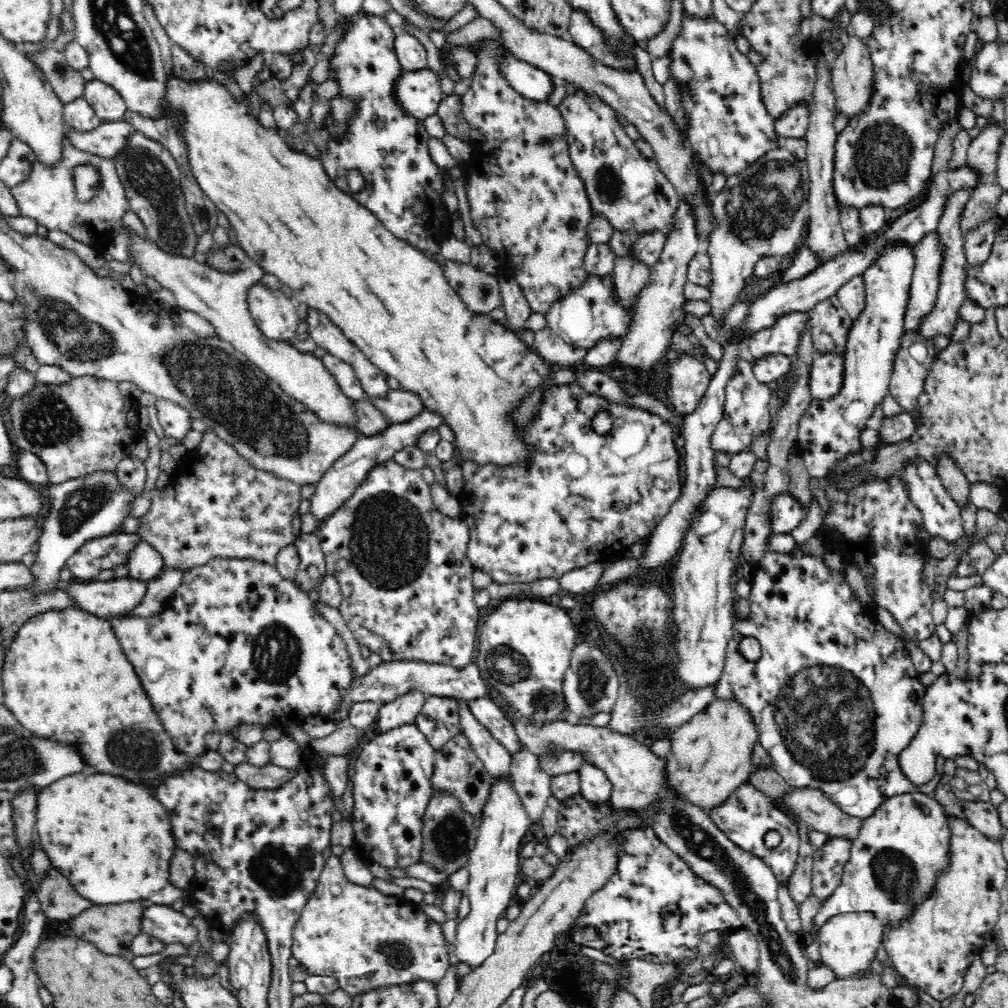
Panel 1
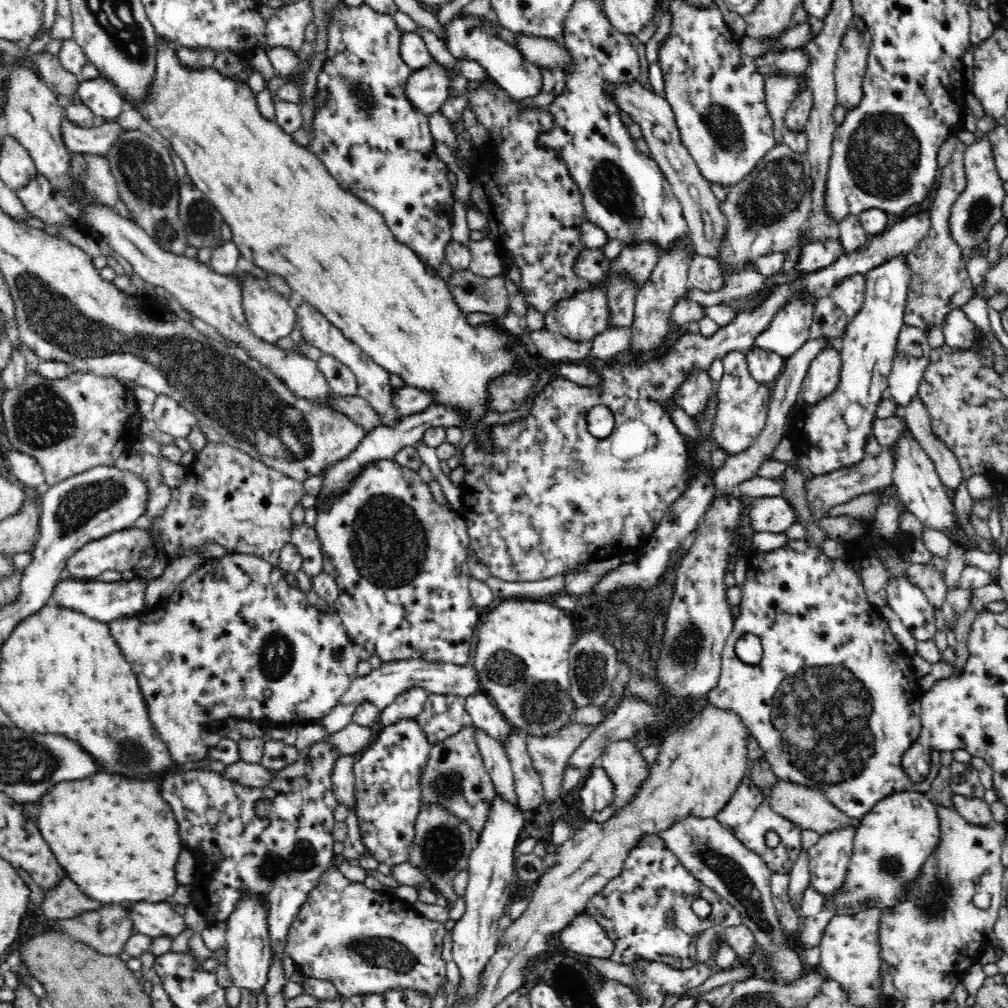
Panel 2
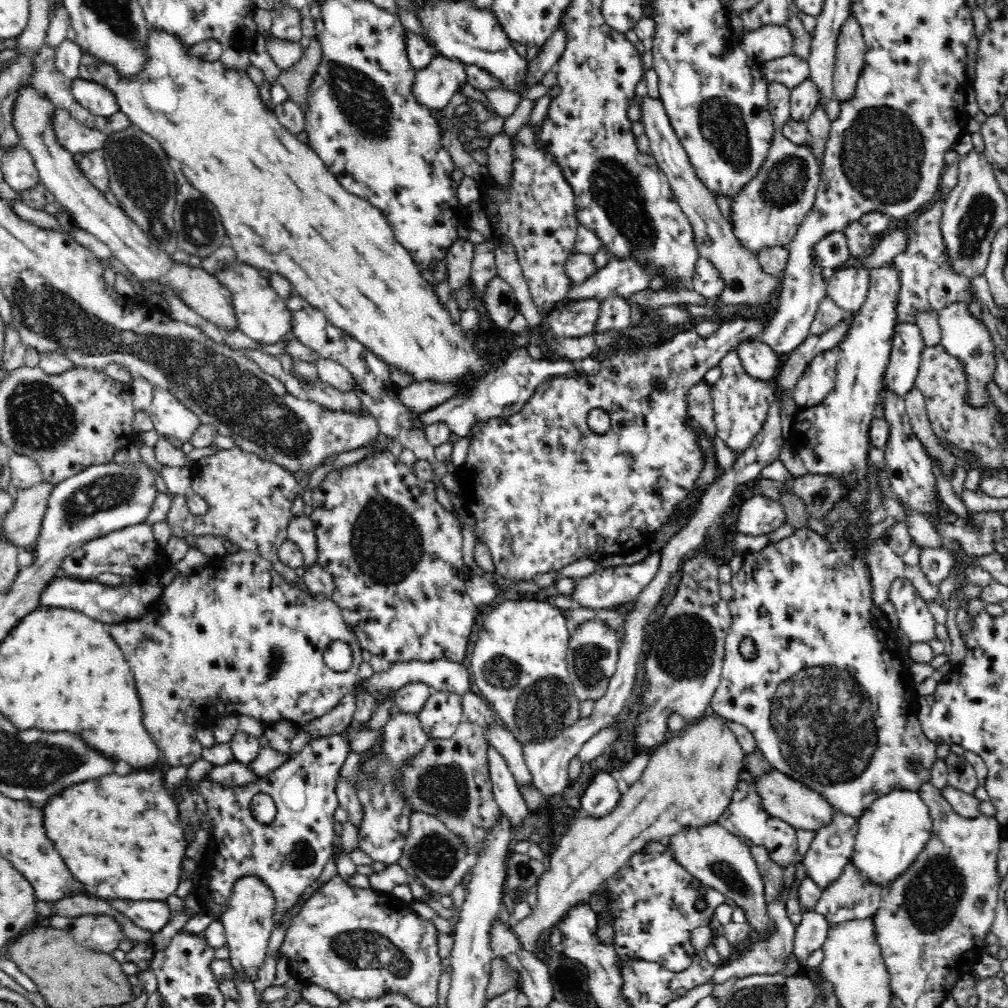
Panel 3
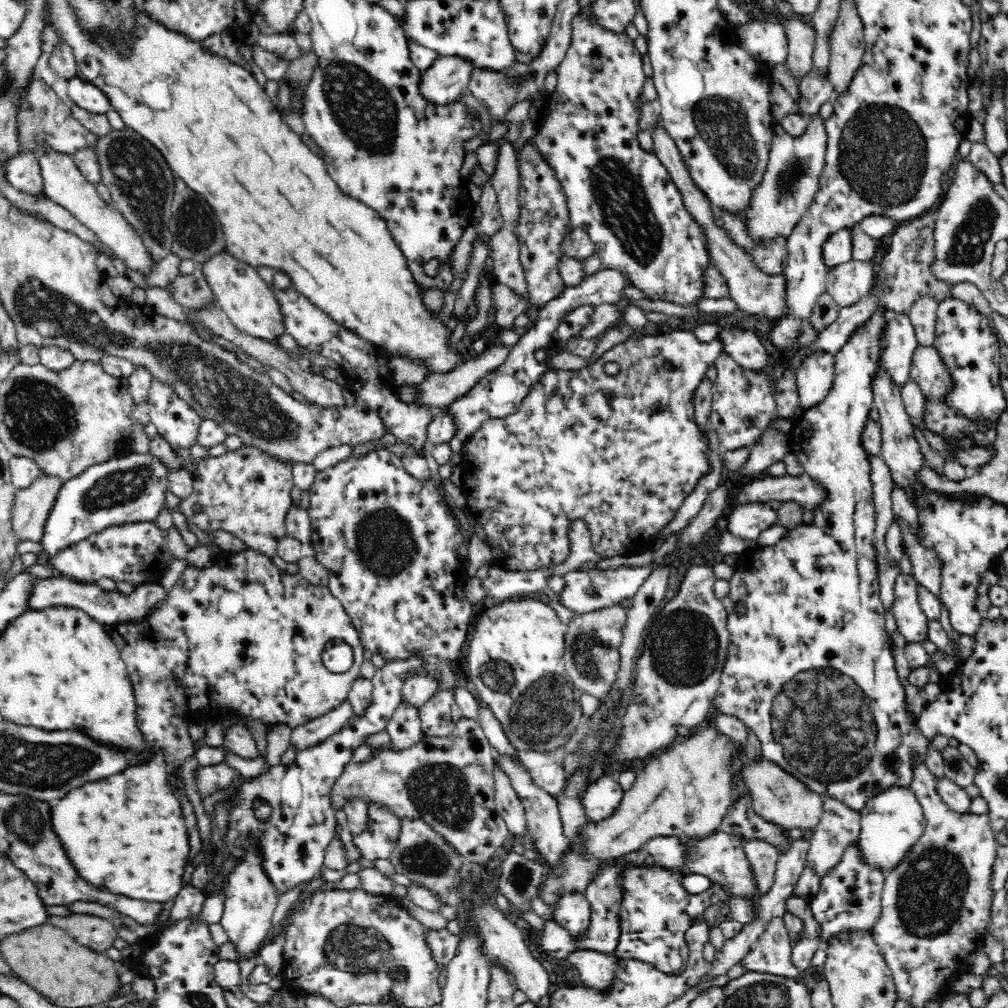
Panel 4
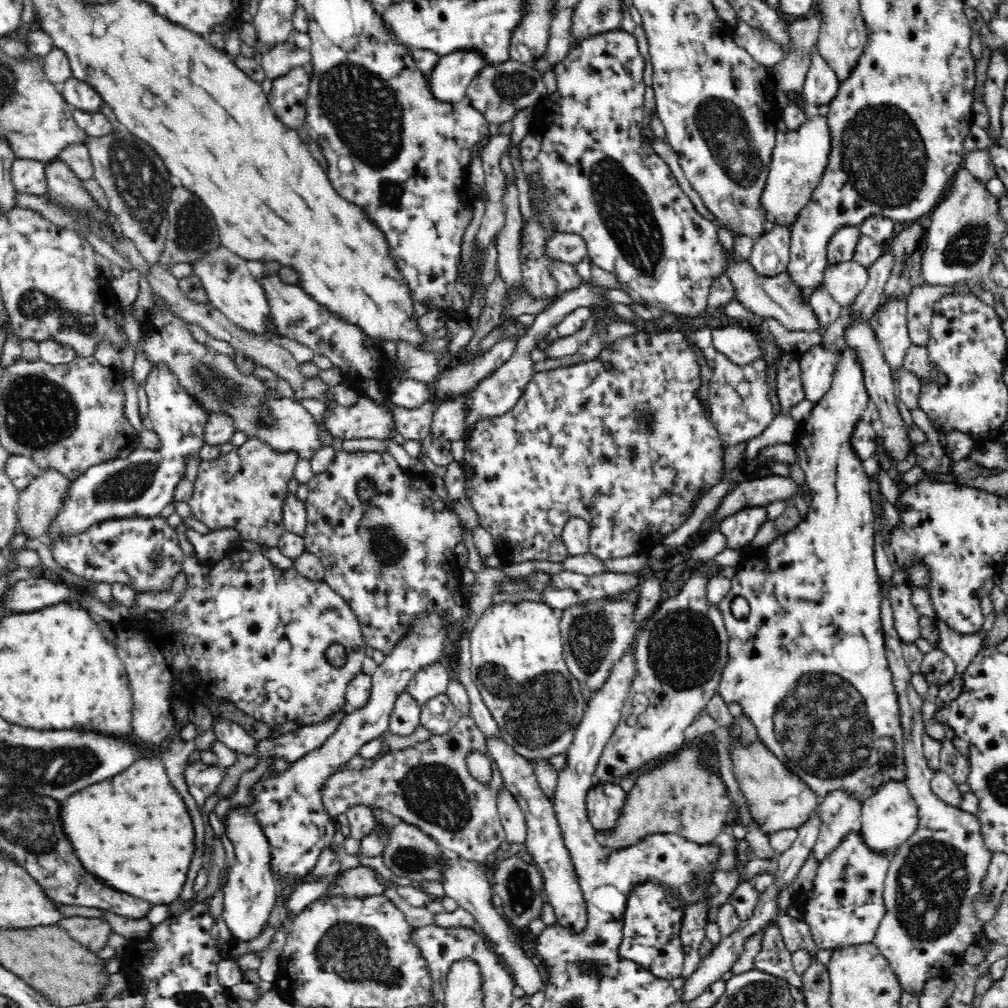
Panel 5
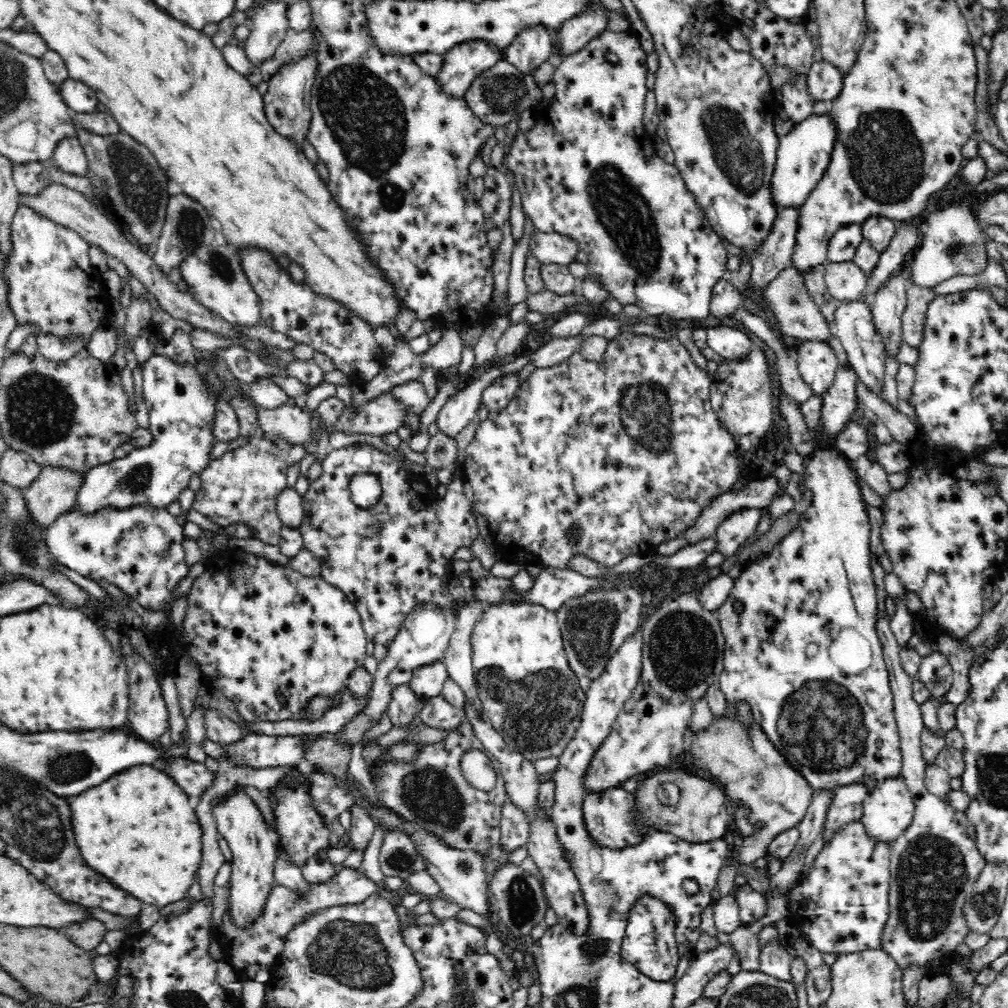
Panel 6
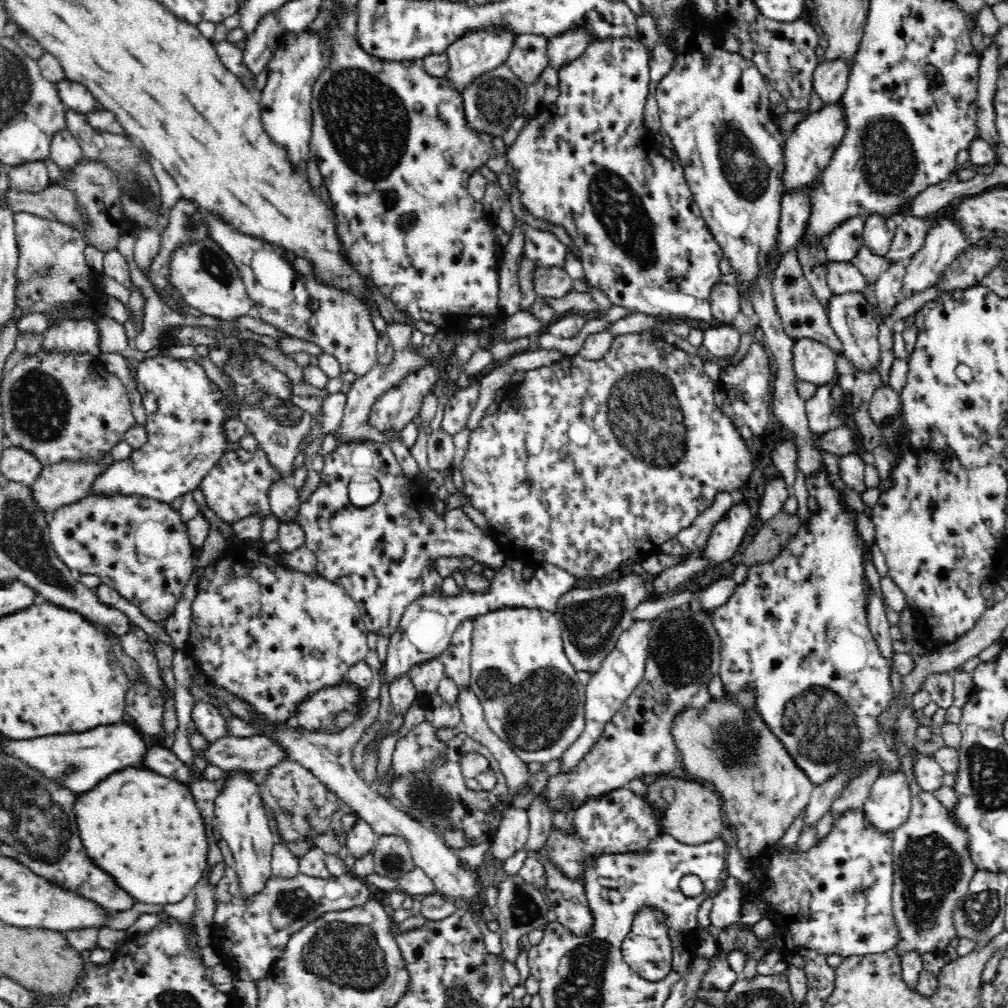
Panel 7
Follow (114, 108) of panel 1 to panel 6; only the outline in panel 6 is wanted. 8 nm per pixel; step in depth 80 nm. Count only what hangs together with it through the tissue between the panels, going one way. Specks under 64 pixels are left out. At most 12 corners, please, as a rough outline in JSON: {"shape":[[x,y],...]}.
{"shape":[[68,78],[58,85],[69,108],[98,112],[96,92]]}

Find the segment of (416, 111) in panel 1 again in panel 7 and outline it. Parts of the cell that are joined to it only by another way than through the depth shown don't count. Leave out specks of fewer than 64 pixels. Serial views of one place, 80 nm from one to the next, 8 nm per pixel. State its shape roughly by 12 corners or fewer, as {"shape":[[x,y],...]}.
{"shape":[[482,28],[445,53],[444,78],[461,94],[506,63],[513,34]]}

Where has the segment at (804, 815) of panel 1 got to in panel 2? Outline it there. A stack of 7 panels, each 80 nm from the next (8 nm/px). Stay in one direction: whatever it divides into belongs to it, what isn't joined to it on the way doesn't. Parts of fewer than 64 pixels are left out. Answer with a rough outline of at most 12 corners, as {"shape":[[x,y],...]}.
{"shape":[[784,782],[772,810],[820,835],[856,827],[822,791]]}

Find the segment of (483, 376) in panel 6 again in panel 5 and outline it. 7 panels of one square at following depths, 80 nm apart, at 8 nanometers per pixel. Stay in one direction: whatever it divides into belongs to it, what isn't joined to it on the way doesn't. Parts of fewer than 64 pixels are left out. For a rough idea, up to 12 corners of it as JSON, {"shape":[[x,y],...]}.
{"shape":[[465,395],[435,406],[429,434],[460,440]]}

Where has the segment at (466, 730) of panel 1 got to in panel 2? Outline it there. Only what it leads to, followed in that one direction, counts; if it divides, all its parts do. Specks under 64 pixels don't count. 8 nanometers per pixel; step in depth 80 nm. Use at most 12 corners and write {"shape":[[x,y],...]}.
{"shape":[[468,725],[496,793],[517,802],[506,748]]}

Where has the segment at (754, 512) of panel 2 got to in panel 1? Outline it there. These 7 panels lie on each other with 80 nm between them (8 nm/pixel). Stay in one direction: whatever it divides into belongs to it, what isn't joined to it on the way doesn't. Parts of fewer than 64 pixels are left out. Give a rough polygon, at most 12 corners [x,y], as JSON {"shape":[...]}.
{"shape":[[792,494],[772,502],[775,534],[803,524],[806,507]]}

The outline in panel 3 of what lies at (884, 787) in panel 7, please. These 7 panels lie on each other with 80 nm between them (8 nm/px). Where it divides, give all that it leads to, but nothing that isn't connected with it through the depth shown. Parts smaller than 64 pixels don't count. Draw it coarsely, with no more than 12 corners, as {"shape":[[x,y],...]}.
{"shape":[[918,791],[874,800],[852,866],[882,893],[934,834]]}

